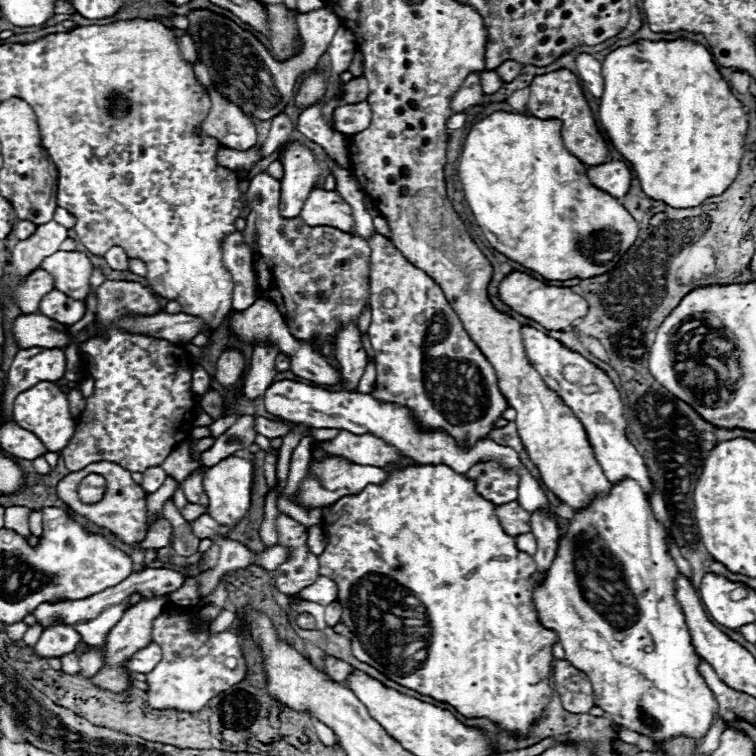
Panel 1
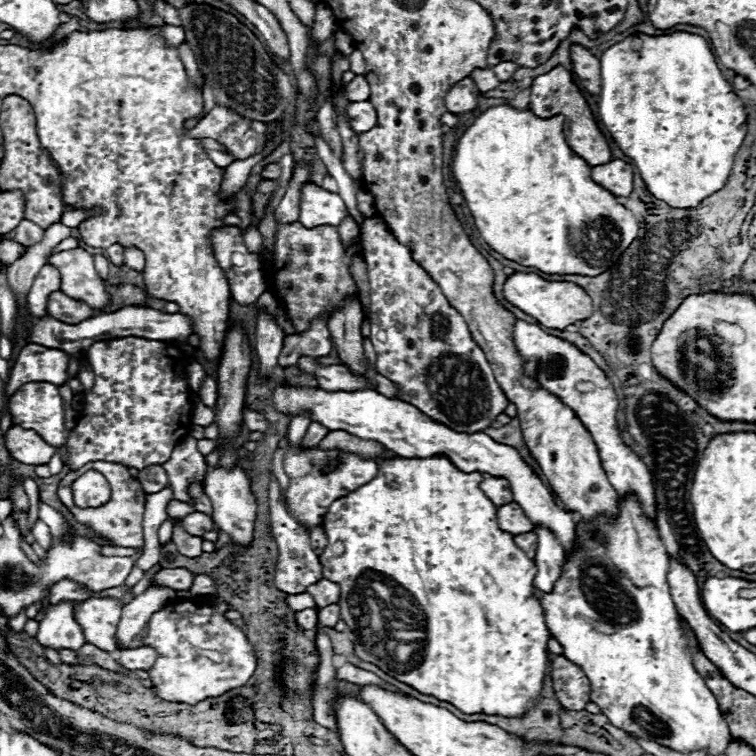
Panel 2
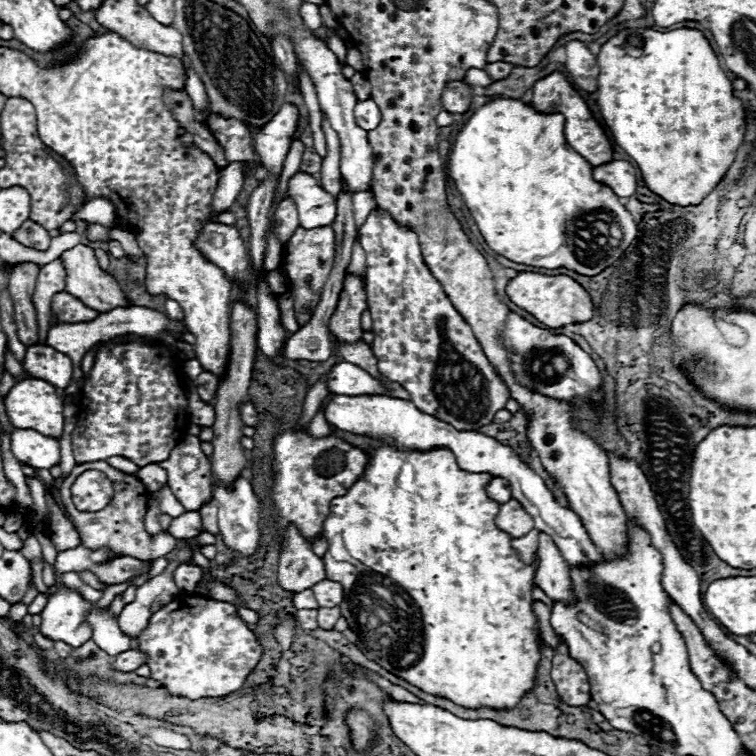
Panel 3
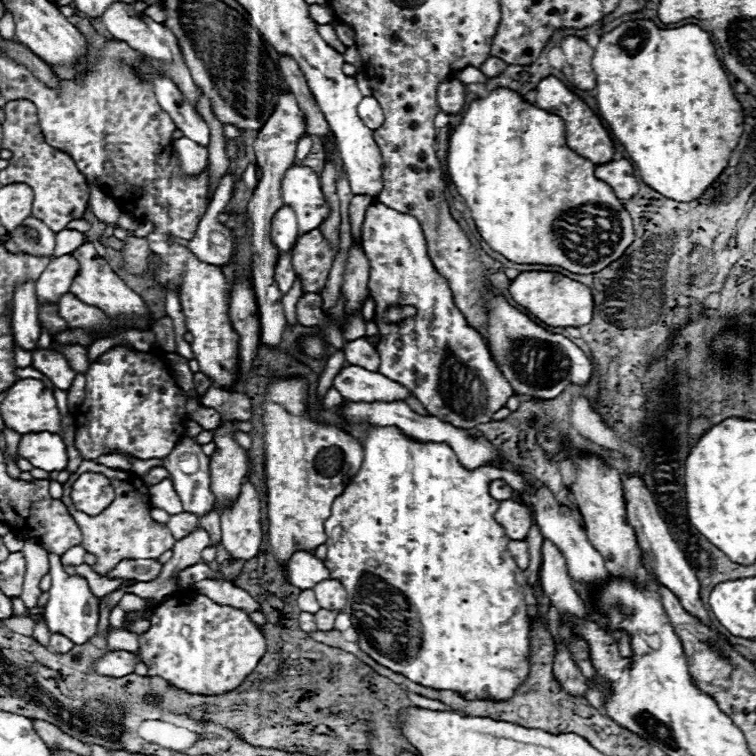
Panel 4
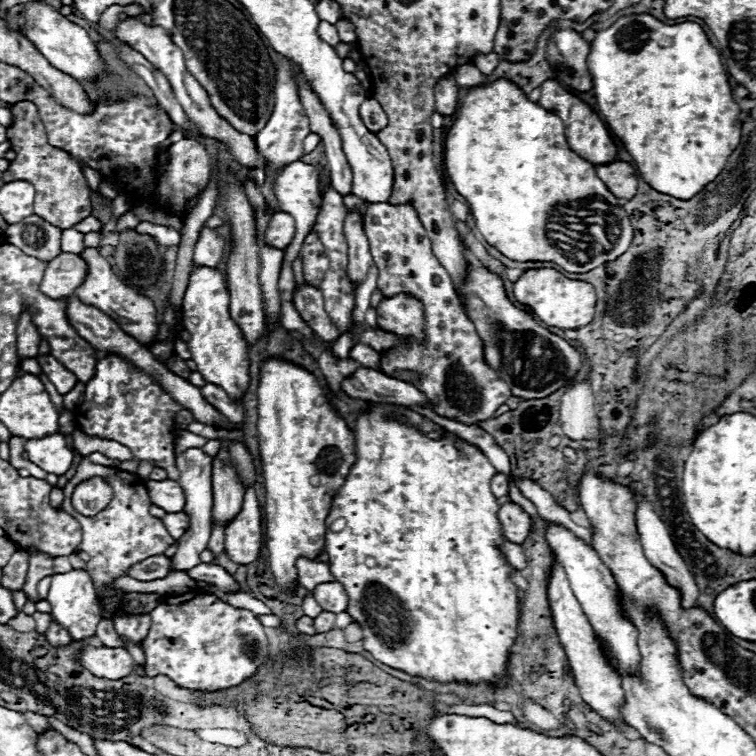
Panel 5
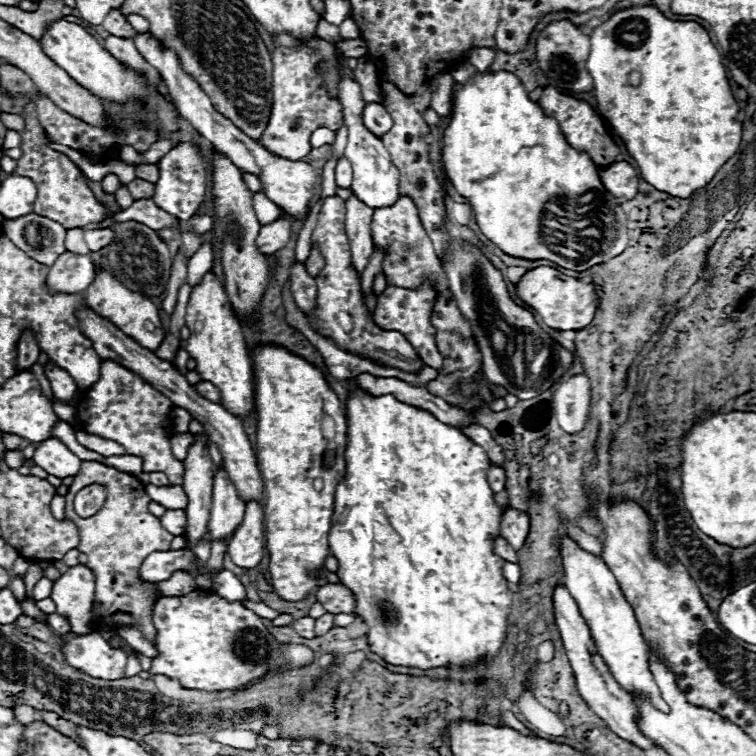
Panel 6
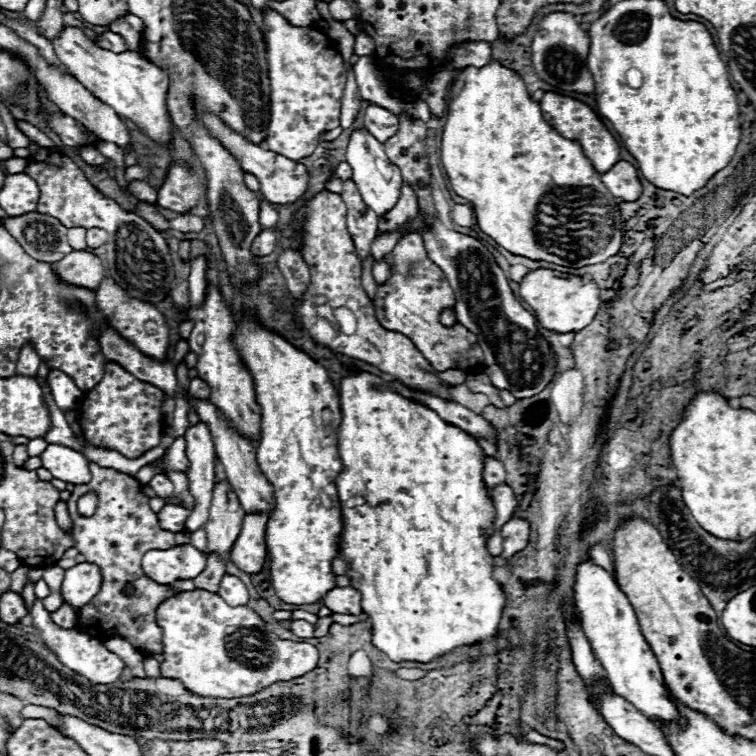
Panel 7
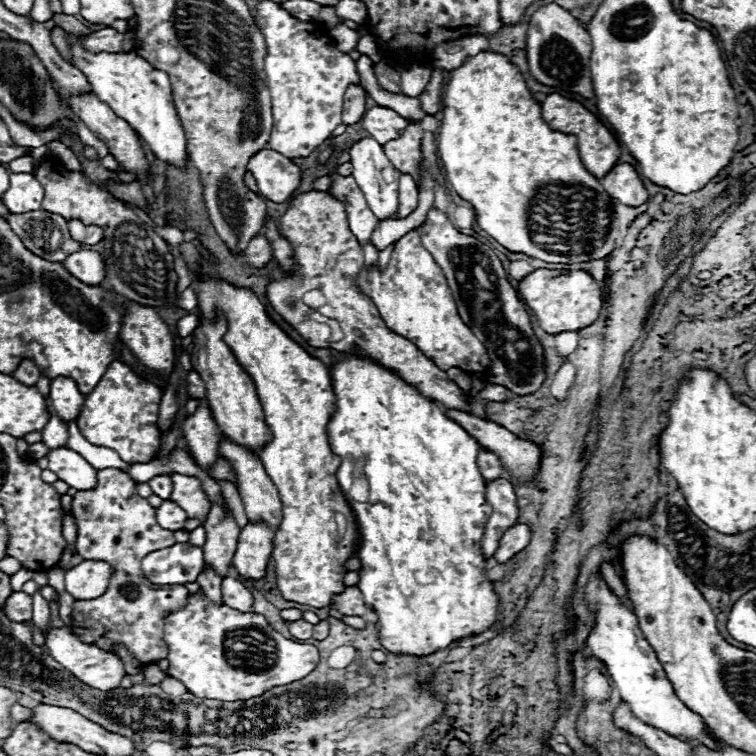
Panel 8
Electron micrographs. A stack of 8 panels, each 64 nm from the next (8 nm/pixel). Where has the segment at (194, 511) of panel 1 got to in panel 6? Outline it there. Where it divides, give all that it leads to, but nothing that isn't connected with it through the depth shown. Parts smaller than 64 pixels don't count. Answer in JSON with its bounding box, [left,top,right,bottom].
[146,484,188,510]

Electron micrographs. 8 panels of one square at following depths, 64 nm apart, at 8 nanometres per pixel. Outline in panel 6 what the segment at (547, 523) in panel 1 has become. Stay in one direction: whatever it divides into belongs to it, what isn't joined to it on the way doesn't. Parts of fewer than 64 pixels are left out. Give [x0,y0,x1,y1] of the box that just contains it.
[554,584,658,750]

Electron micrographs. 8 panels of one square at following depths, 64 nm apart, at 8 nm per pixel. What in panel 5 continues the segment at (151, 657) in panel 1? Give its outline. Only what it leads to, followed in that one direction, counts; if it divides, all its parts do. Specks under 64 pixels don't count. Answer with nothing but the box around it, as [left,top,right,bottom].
[80,642,132,680]

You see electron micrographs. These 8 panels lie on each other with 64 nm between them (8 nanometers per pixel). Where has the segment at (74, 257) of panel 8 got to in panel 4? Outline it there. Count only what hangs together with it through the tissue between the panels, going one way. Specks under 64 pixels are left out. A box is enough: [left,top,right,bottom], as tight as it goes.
[36,254,80,302]

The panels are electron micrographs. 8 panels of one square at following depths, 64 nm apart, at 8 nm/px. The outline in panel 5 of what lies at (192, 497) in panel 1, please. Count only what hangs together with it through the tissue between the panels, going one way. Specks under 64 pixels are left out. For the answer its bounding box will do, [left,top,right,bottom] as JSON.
[208,524,224,558]

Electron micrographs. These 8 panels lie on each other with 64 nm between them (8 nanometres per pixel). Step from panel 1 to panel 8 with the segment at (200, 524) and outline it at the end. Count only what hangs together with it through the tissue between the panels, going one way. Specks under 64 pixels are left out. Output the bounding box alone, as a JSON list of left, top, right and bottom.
[156,500,188,530]

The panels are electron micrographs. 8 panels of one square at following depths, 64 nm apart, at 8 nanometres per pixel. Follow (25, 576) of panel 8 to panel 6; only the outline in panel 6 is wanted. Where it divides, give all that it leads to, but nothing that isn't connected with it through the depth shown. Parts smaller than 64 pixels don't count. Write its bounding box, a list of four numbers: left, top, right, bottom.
[8,576,26,600]

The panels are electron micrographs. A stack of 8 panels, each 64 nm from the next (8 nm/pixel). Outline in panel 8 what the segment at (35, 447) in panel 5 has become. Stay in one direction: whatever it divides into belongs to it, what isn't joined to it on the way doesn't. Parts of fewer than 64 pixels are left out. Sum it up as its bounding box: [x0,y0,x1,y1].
[48,448,98,490]

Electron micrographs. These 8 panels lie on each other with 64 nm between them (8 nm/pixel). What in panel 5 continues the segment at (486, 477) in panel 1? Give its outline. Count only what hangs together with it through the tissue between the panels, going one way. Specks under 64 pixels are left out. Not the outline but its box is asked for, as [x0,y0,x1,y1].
[490,472,510,498]

